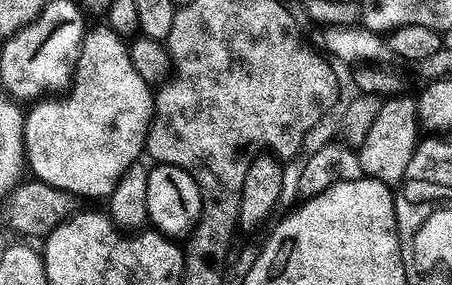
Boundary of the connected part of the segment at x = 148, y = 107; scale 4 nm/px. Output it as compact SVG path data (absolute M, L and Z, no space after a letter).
M100 23L97 29L89 28L84 34L84 42L80 44L80 57L76 60L74 80L66 95L68 99L62 105L44 101L39 104L41 105L40 107L36 105L32 107L34 109L29 108L27 110L24 118L24 156L27 168L35 180L46 183L50 187L58 187L62 191L72 194L73 198L76 199L80 199L80 197L101 197L101 199L107 199L111 197L114 187L120 182L122 174L141 160L142 154L146 149L148 128L152 122L152 114L154 112L154 89L153 86L146 83L146 79L142 79L142 75L138 75L138 71L134 71L134 63L130 59L128 50L129 46L126 44L125 38L119 37L114 30L108 28L107 24Z

